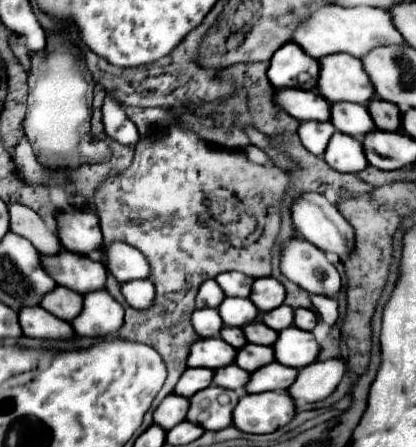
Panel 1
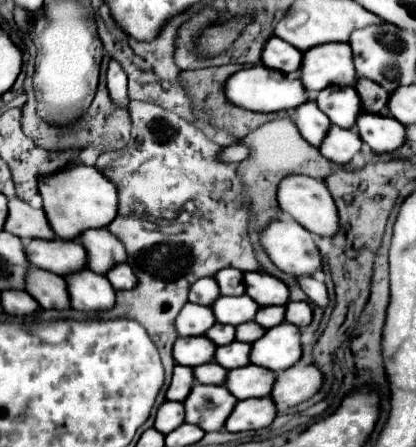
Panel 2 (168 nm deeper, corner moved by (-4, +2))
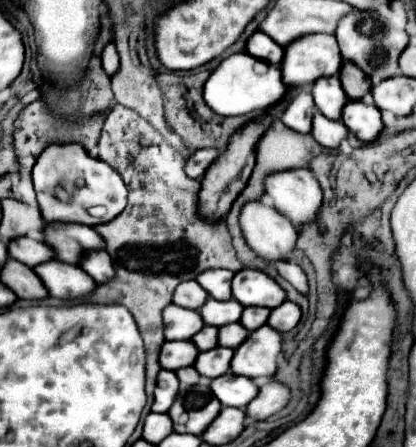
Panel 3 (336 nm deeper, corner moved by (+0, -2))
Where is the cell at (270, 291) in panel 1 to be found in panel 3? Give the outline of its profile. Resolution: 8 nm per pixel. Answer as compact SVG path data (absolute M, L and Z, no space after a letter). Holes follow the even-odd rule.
M241 269L233 277L233 297L245 305L261 305L275 309L285 301L285 291L263 271Z

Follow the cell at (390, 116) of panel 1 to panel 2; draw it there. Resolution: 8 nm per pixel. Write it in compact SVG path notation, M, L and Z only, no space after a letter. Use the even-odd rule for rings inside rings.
M357 79L355 91L359 95L363 111L367 111L367 113L381 113L381 111L385 111L389 93L385 89L381 89L379 85L375 85L375 81Z

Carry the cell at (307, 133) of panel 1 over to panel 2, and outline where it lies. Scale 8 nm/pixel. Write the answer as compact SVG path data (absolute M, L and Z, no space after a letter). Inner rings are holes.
M313 97L309 101L305 101L303 105L299 105L293 113L295 113L295 125L297 125L299 133L303 135L303 139L309 141L311 145L319 147L331 125L329 117L325 117L325 113L321 109L317 109L317 103Z

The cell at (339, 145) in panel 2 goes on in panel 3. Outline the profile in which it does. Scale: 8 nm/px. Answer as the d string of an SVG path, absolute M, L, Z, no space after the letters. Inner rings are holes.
M317 113L313 117L313 131L311 131L311 135L325 149L339 149L341 141L347 139L347 133L349 131L347 131L347 127L341 121L331 121L331 119L323 117L321 113Z

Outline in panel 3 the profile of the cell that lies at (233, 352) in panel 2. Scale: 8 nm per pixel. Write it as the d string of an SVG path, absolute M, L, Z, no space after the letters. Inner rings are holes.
M215 347L211 351L205 351L205 353L199 353L197 361L195 361L195 369L203 375L203 377L209 377L209 379L215 379L215 377L221 377L223 373L229 371L231 367L231 357L233 357L233 351L227 349L227 347Z

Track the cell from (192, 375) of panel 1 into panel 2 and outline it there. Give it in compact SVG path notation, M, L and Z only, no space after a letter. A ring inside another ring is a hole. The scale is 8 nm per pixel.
M175 365L173 379L171 379L171 385L167 389L167 401L183 401L183 397L187 397L187 393L191 391L193 381L195 379L191 377L191 367Z

